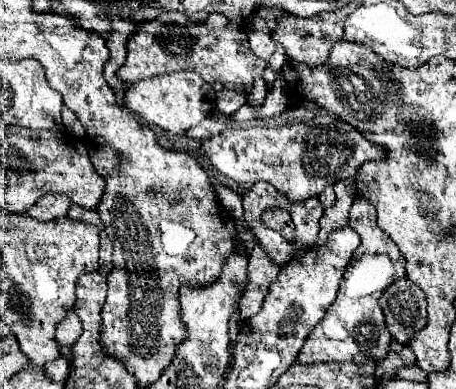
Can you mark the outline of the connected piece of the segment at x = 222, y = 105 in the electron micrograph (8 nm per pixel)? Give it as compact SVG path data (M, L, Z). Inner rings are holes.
M220 91L220 93L216 93L216 109L218 109L220 113L232 115L232 113L236 113L244 103L246 103L246 97L242 97L240 93L230 93L230 91Z

